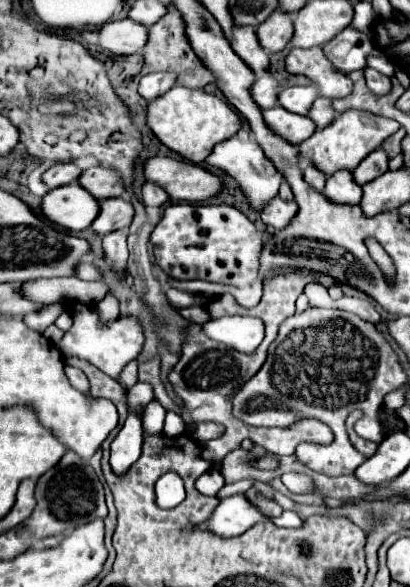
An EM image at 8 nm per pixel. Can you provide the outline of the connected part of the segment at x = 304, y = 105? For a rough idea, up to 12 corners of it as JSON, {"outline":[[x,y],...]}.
{"outline":[[287,87],[279,105],[291,113],[307,115],[317,87]]}

